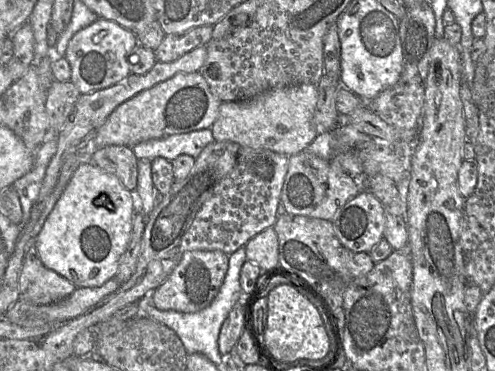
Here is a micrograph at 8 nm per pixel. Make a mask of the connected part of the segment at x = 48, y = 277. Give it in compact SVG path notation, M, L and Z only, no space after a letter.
M35 238L31 239L20 273L21 300L47 305L61 301L71 295L77 287L41 261Z

